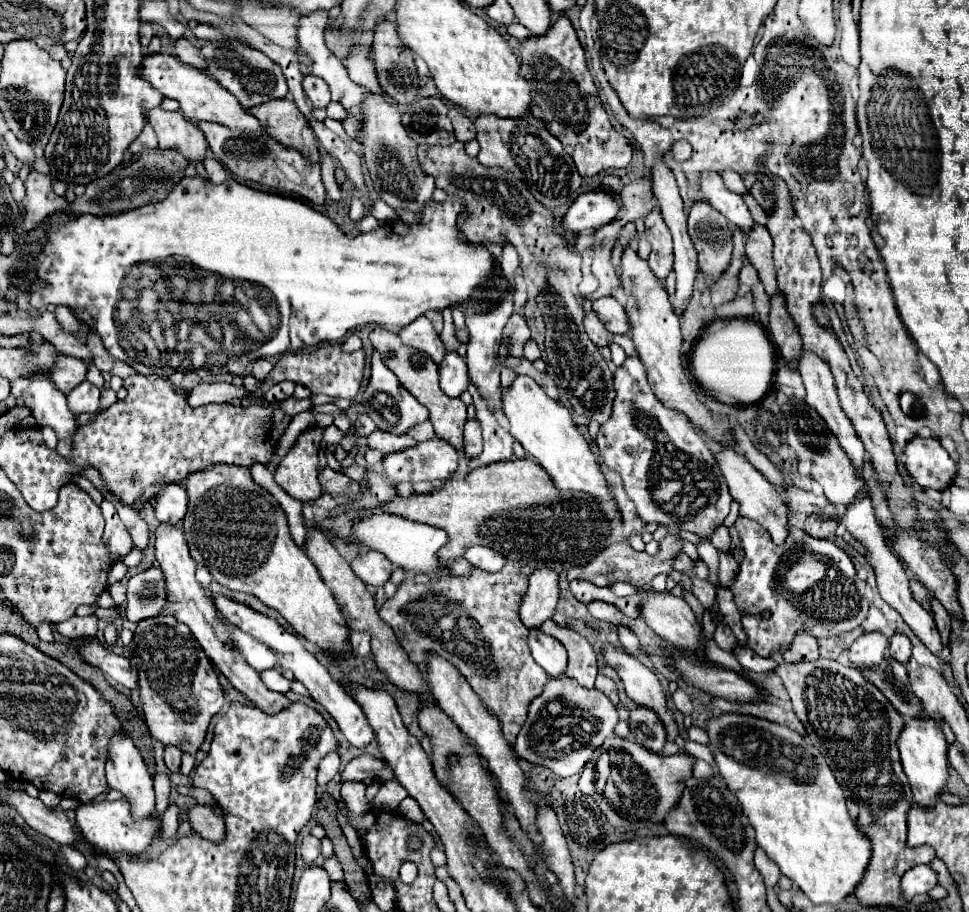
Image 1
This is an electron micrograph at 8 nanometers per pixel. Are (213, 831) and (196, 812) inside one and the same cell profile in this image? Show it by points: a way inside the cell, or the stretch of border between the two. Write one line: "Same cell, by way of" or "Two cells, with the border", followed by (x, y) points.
Same cell, by way of (204, 823)

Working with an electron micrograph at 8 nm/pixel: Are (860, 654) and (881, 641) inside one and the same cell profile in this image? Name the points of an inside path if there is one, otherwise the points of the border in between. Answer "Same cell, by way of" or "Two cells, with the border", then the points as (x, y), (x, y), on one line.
Same cell, by way of (870, 652)

